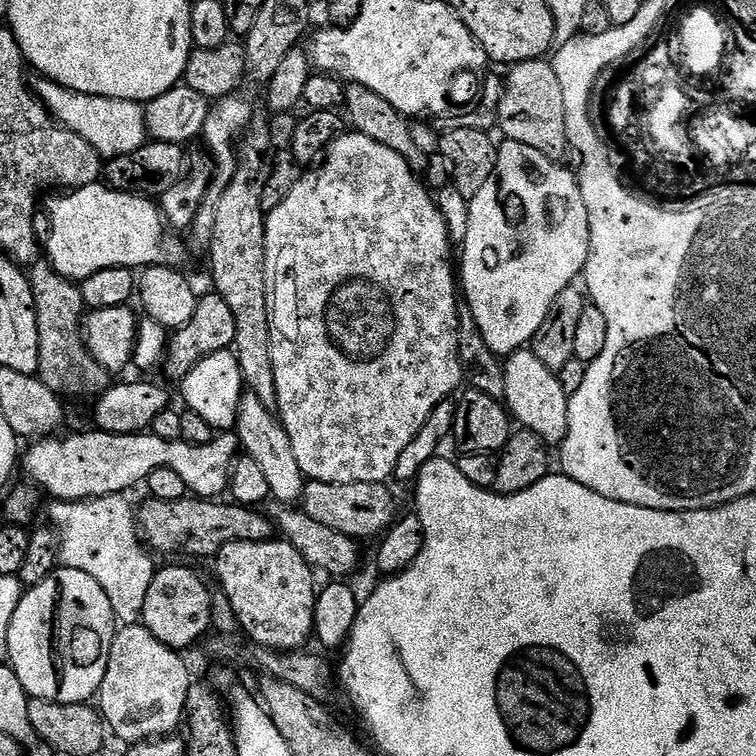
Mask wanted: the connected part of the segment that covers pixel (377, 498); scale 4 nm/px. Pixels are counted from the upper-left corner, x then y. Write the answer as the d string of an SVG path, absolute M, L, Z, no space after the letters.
M308 480L304 485L302 510L314 522L322 522L322 526L330 526L330 530L338 530L353 538L360 536L376 536L388 531L392 521L397 519L396 500L388 489L387 483L371 484L370 482L354 482L353 484L331 484Z

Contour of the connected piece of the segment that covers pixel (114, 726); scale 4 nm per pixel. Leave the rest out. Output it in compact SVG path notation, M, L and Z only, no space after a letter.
M143 623L129 624L121 627L110 646L110 658L106 666L106 678L102 678L102 686L98 693L98 711L104 718L107 731L112 732L120 740L139 742L154 740L161 736L170 736L177 731L176 727L185 723L184 707L194 676L188 673L188 664L175 648L166 646L146 630Z

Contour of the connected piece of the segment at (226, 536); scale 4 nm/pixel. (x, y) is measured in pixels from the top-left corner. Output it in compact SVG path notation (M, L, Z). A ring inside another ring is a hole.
M148 498L145 501L145 504L141 508L139 505L138 508L138 528L142 533L143 543L156 554L159 552L185 552L188 556L215 558L222 550L222 546L226 546L230 542L235 540L238 542L262 542L273 539L278 532L272 519L256 506L235 502L220 504L224 502L216 498L185 498L174 502Z

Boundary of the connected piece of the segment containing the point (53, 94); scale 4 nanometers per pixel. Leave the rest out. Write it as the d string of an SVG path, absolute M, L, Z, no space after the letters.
M57 80L35 81L34 91L36 99L44 103L44 107L56 121L71 132L77 132L105 161L118 158L122 154L134 154L143 144L149 143L148 127L144 117L145 105L134 100L122 98L106 98L105 96L91 96L70 90L59 84Z

